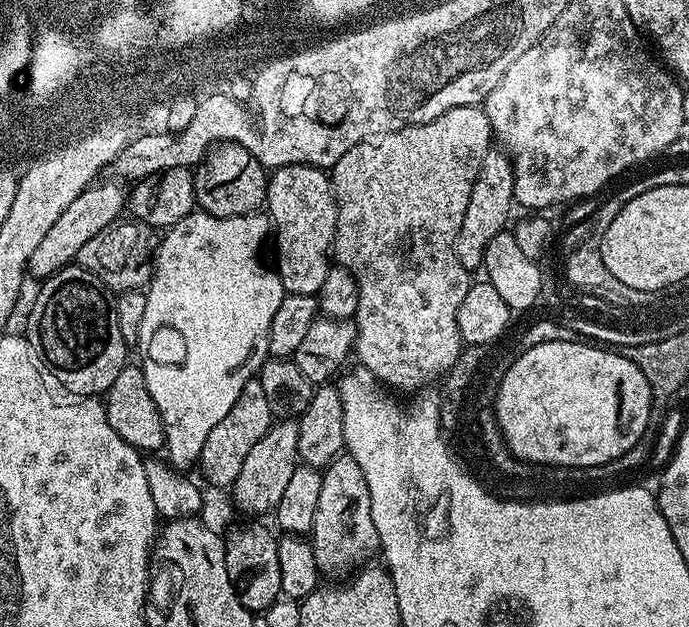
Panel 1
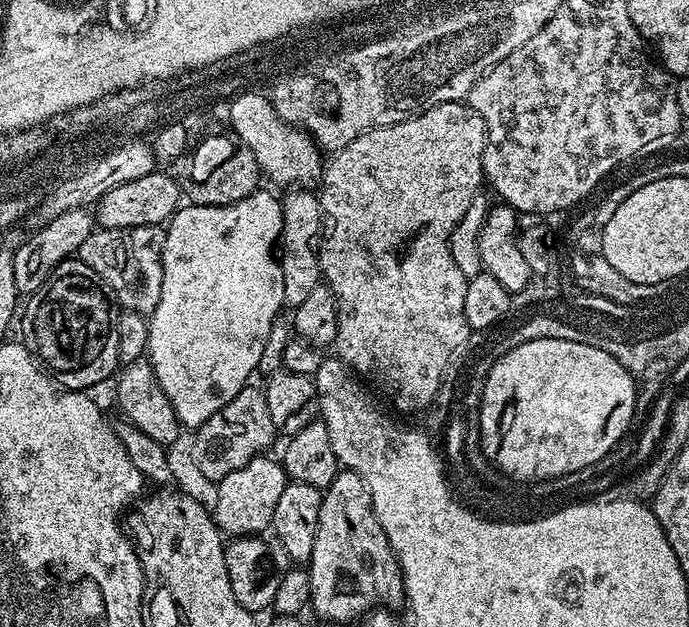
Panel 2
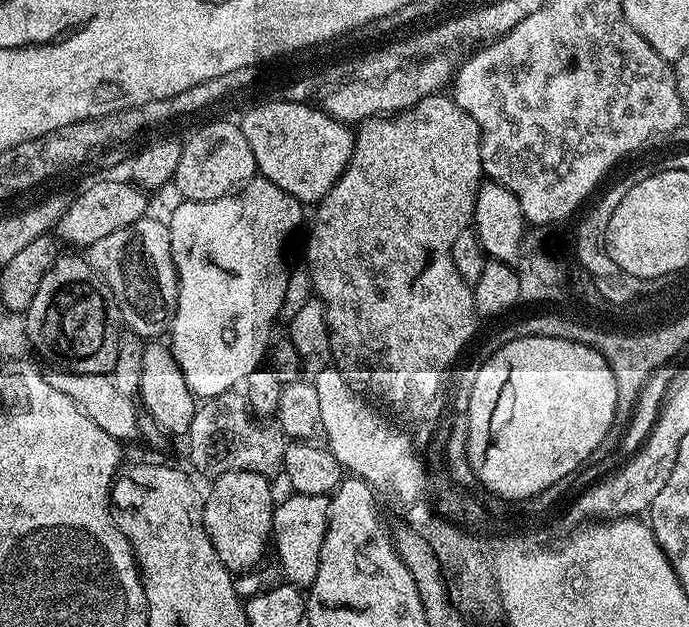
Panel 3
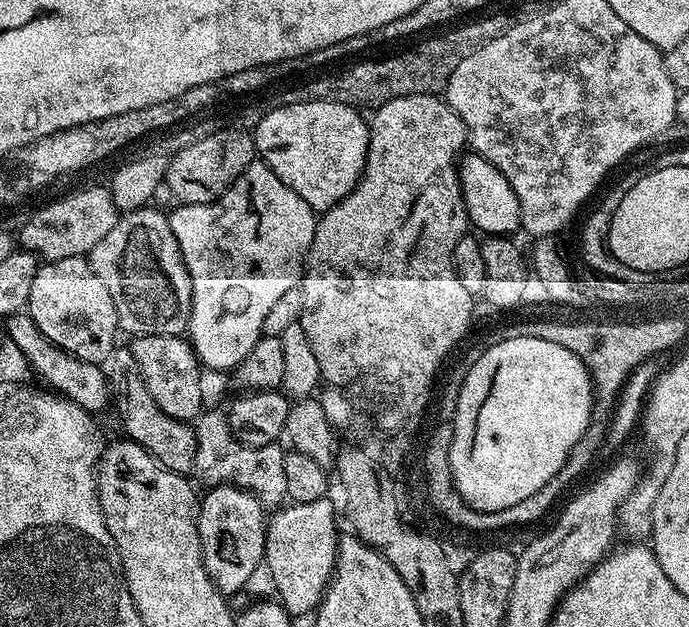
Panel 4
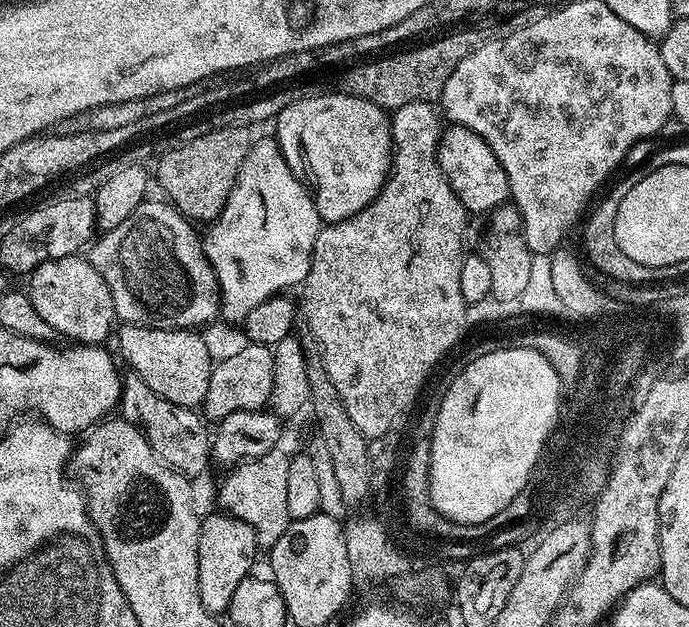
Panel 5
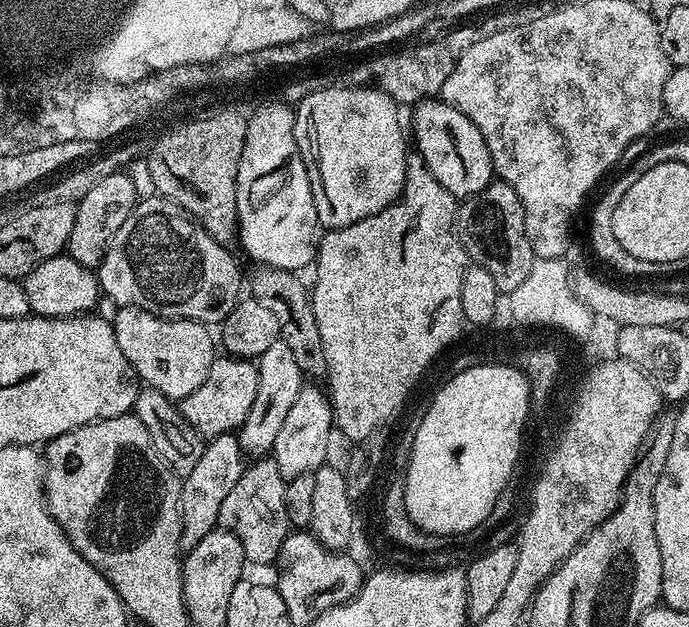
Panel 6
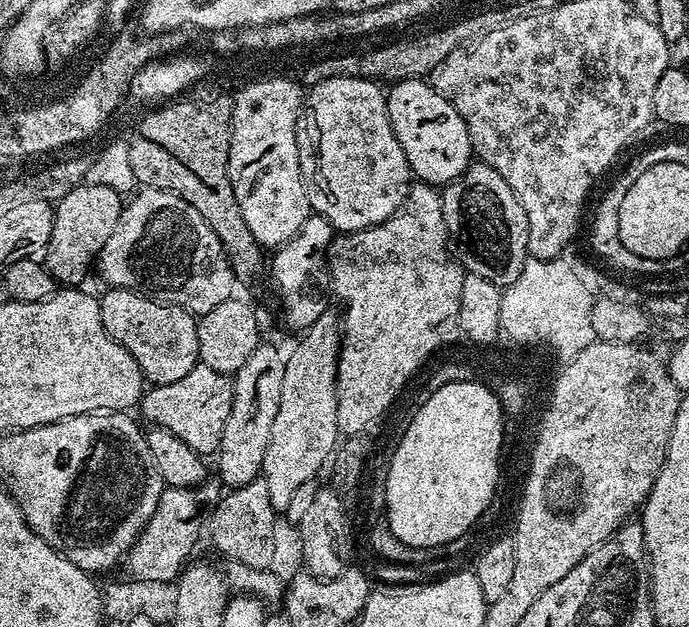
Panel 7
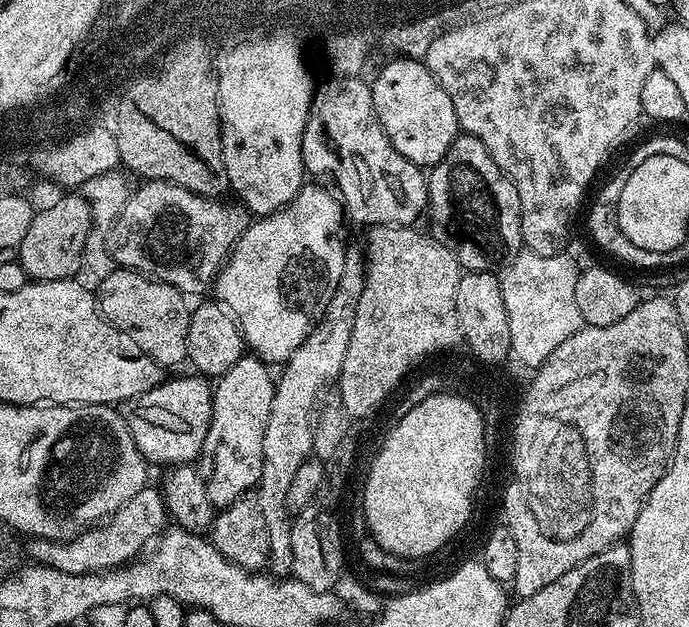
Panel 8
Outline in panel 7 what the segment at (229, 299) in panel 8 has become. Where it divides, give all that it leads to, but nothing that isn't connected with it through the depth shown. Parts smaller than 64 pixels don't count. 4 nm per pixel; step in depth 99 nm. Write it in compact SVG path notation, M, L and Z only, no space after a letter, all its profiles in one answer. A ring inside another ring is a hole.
M309 215L293 240L281 244L270 256L272 284L280 295L284 307L284 320L292 328L307 330L330 302L330 273L328 271L328 245L334 239L334 229L322 216Z

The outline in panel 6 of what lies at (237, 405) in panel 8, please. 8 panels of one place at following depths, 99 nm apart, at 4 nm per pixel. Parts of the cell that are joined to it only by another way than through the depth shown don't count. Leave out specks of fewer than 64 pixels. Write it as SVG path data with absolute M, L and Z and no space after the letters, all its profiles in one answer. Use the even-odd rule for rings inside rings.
M280 339L272 343L266 354L259 356L255 366L258 370L258 394L254 394L254 404L250 406L250 414L246 414L246 422L240 425L238 435L245 457L264 458L271 453L290 406L294 405L301 388L305 387L306 377L298 362L294 362L294 353Z

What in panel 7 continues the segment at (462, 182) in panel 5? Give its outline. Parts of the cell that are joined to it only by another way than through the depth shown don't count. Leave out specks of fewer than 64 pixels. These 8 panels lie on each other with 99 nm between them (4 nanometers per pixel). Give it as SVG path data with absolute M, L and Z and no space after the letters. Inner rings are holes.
M427 79L397 80L387 89L390 126L406 154L417 181L443 186L457 180L473 163L472 139L462 122L462 114L432 88Z

